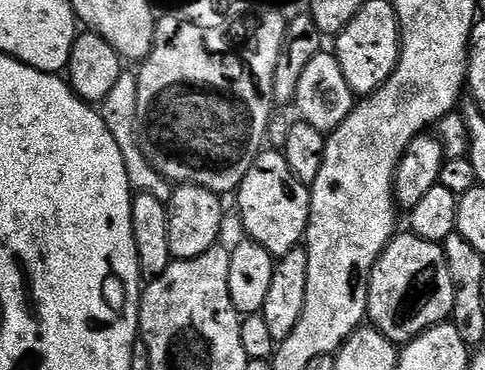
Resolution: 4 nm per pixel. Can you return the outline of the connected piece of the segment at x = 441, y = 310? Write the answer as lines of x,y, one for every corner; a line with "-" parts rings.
413,234
395,235
370,275
366,314
369,323
395,346
405,346
421,332
447,323
454,314
454,287
448,258
442,244
433,244

